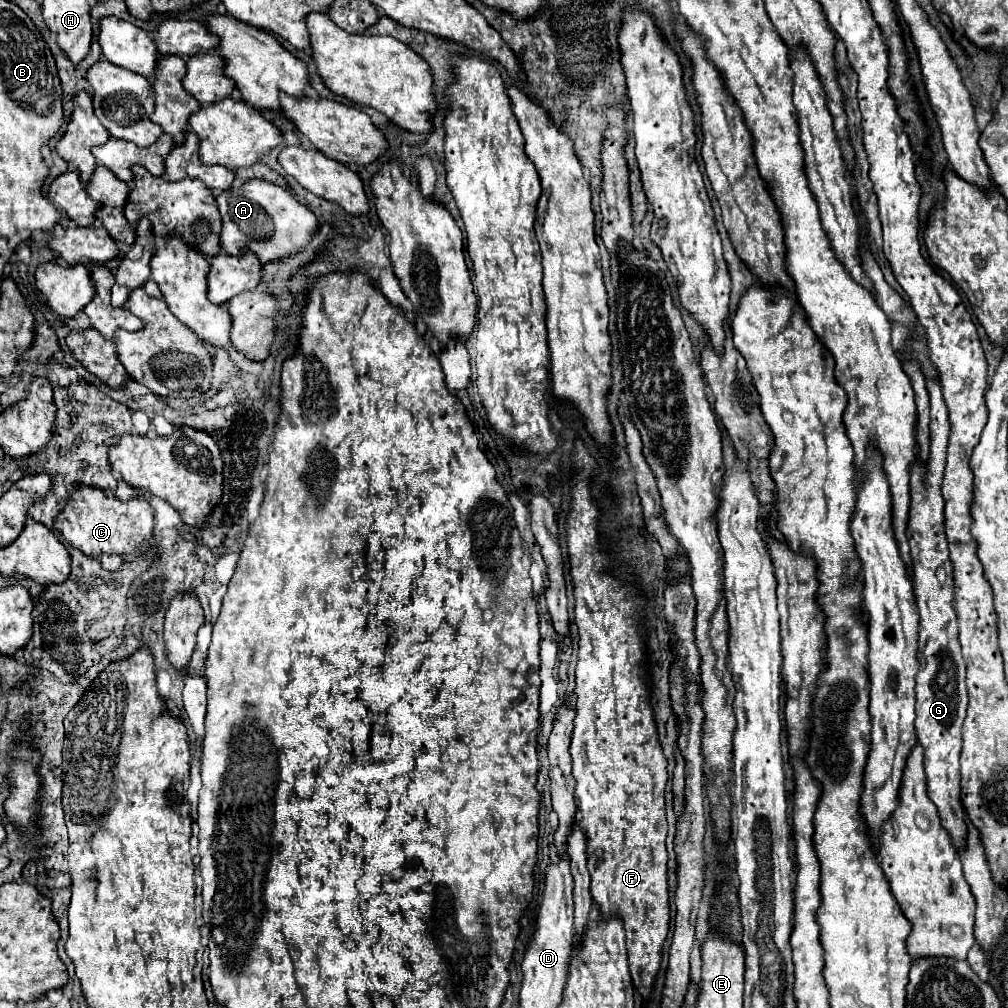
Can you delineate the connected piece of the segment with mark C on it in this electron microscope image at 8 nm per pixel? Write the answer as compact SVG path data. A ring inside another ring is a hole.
M79 487L55 521L55 529L65 537L65 541L89 557L99 557L103 553L127 557L143 553L153 541L153 527L153 509L147 501L119 501L93 487Z

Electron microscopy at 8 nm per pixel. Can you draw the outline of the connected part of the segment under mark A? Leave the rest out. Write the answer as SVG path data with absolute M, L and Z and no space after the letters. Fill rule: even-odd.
M253 179L233 191L225 191L217 197L217 205L223 217L223 251L229 255L241 255L243 249L249 249L259 255L261 263L281 261L303 251L321 227L317 215L311 209L301 205L283 187L269 181Z

